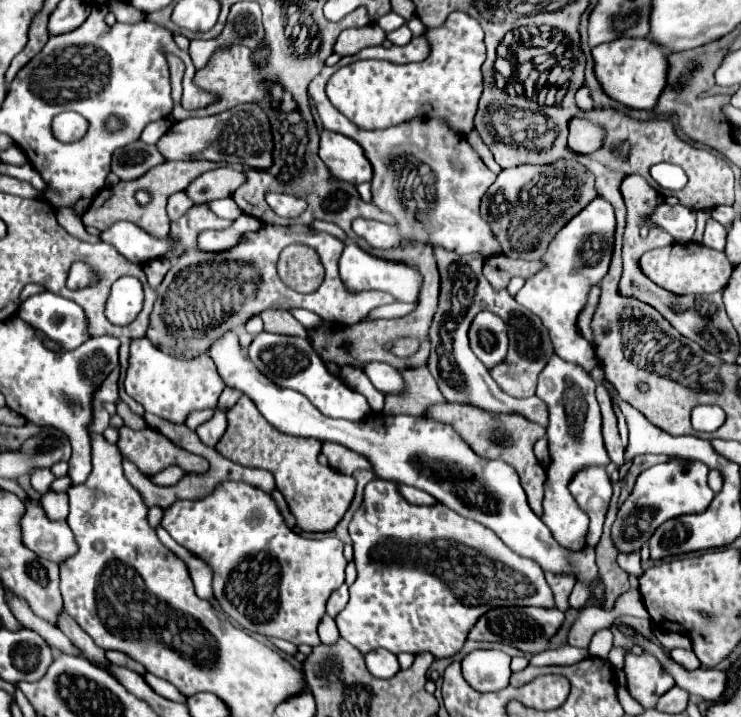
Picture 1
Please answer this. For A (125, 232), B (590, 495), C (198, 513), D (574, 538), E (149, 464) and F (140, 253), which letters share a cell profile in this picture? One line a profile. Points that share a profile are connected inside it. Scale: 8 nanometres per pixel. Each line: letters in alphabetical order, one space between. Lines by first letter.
A F
B
C
D
E

